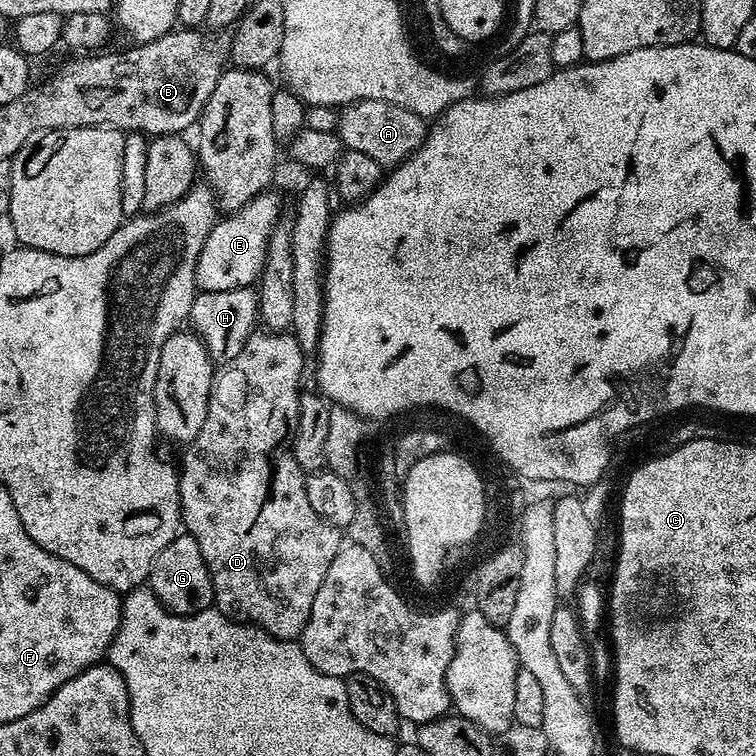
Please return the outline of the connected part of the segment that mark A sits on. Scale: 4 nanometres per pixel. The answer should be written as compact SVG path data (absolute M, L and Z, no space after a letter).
M358 100L339 109L340 121L334 125L340 143L349 152L367 154L380 164L381 169L391 170L412 156L428 137L429 125L425 117L414 114L394 102Z

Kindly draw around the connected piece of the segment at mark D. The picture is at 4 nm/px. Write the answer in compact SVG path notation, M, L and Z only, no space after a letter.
M267 330L253 331L248 337L246 346L242 346L242 354L238 358L230 358L230 362L219 365L215 369L212 378L212 389L208 395L208 409L206 410L206 422L202 422L202 430L193 438L192 443L187 445L184 456L184 468L180 472L180 514L183 527L187 535L198 542L198 548L202 550L202 558L212 575L212 595L215 607L219 608L226 616L239 620L246 624L255 624L263 628L274 638L279 640L296 640L304 635L304 627L310 618L310 610L314 610L314 596L322 587L326 578L326 570L330 570L330 562L340 552L342 547L341 529L333 524L325 524L306 498L306 486L304 478L306 473L298 466L298 458L294 458L292 438L296 434L296 423L300 413L300 375L304 372L304 359L306 354L301 350L299 343L291 331L269 332Z

